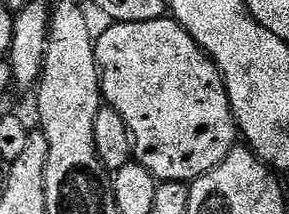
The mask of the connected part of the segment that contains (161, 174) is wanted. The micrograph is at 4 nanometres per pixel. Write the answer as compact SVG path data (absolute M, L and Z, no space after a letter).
M171 16L145 22L112 22L109 27L109 30L104 30L101 34L99 31L98 37L95 39L96 66L100 70L100 92L103 101L110 108L114 108L114 112L118 112L118 116L122 116L122 120L126 120L126 128L132 137L132 153L135 161L140 162L142 168L146 168L146 172L150 172L156 178L157 183L187 182L191 184L206 172L213 170L218 164L222 164L228 153L232 151L232 147L238 142L236 118L230 108L230 100L224 87L224 77L221 76L219 68L212 63L211 58L205 54L204 49Z

